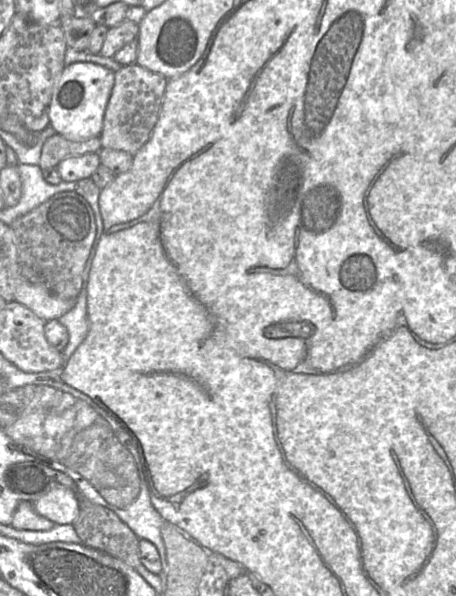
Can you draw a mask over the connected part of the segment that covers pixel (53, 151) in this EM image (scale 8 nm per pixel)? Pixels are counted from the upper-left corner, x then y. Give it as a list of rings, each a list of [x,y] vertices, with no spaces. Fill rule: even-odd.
[[[54,134],[44,139],[38,166],[43,171],[56,168],[66,158],[82,156],[87,153],[98,153],[101,149],[100,137],[92,137],[83,141],[71,141]]]

